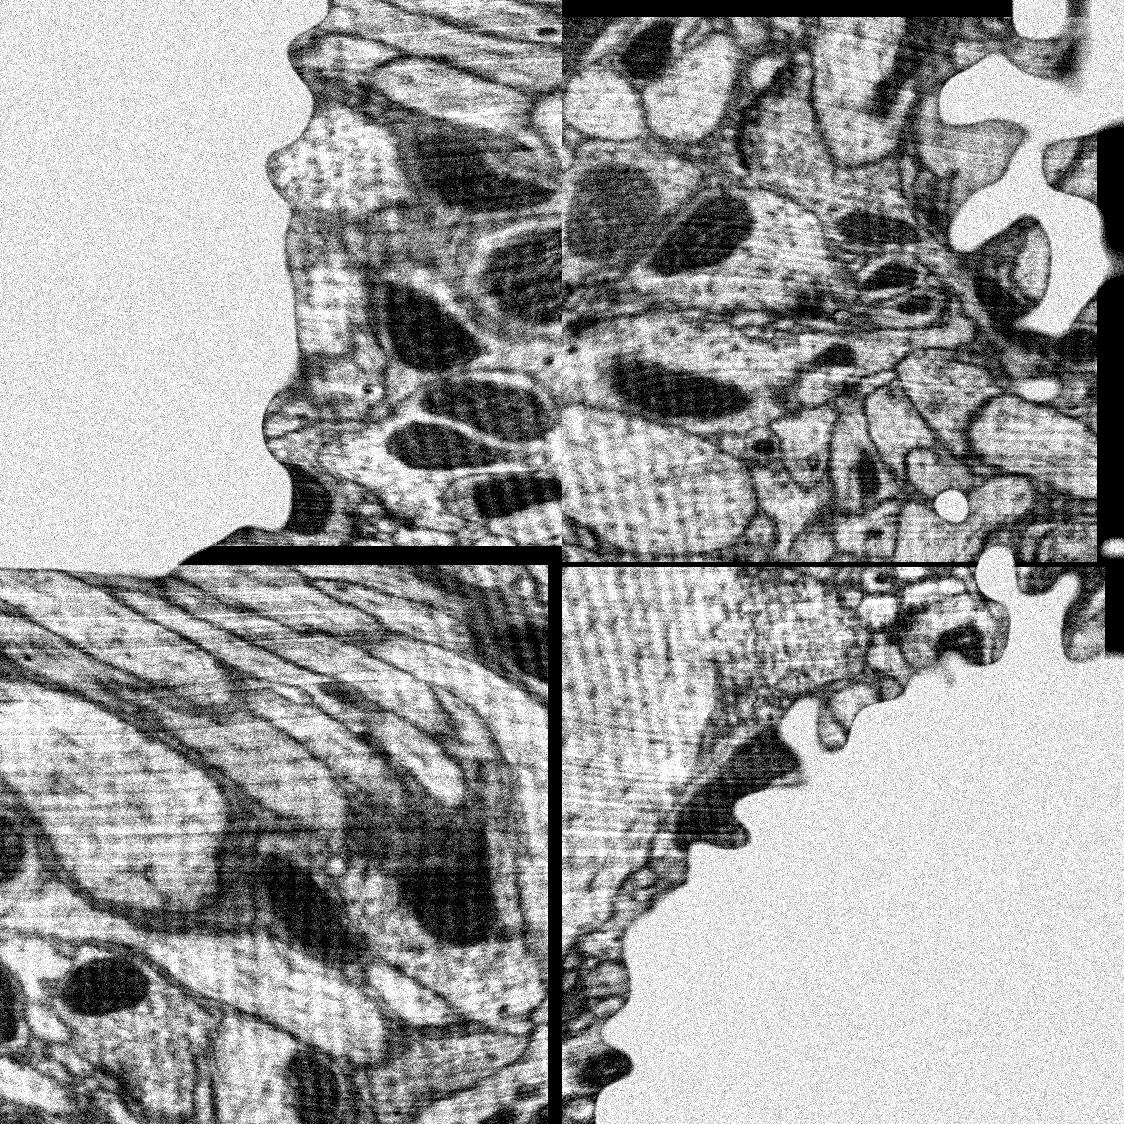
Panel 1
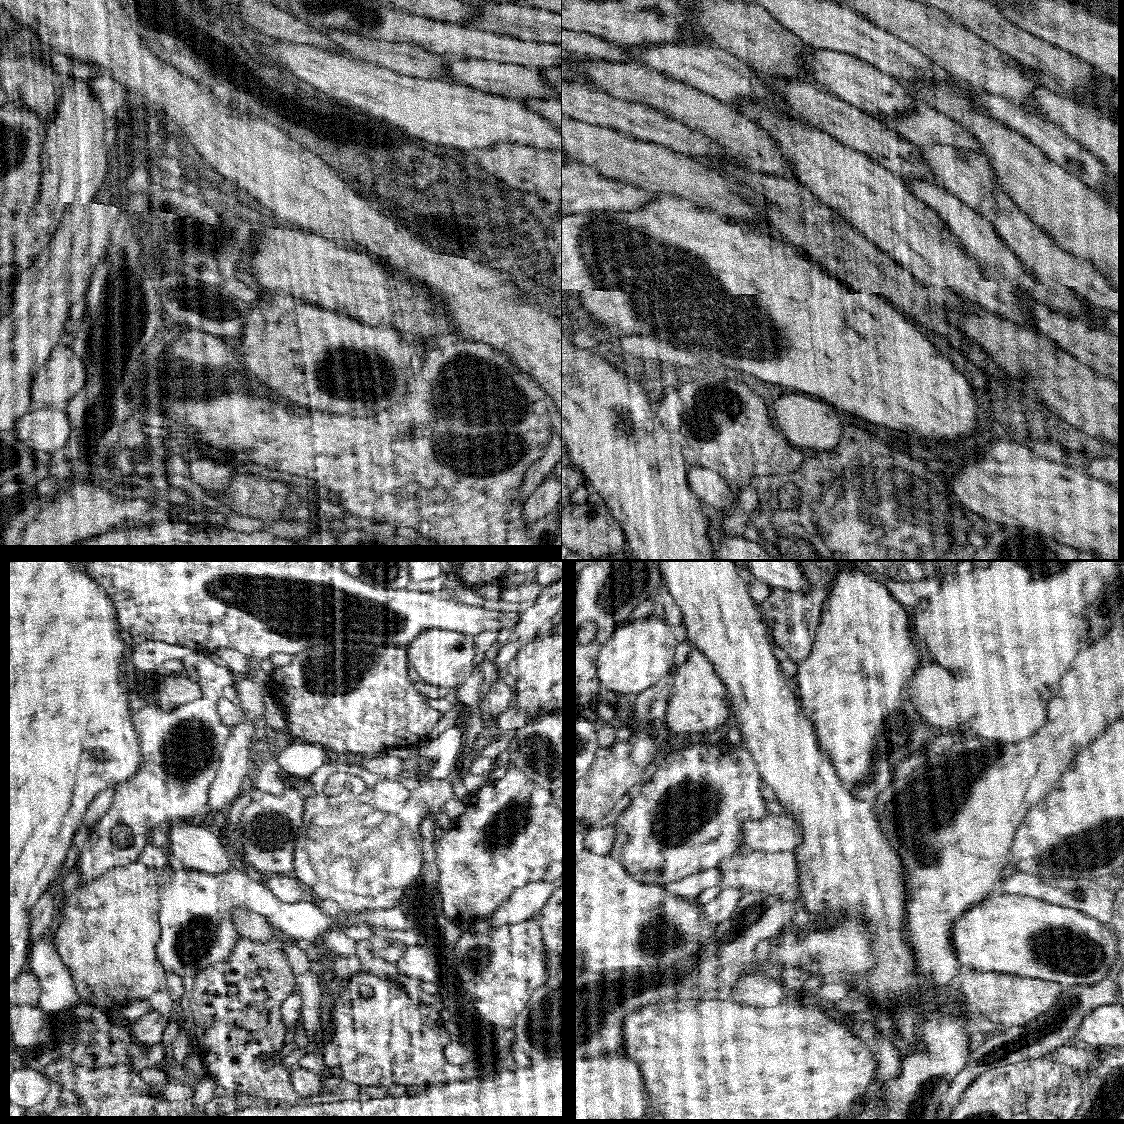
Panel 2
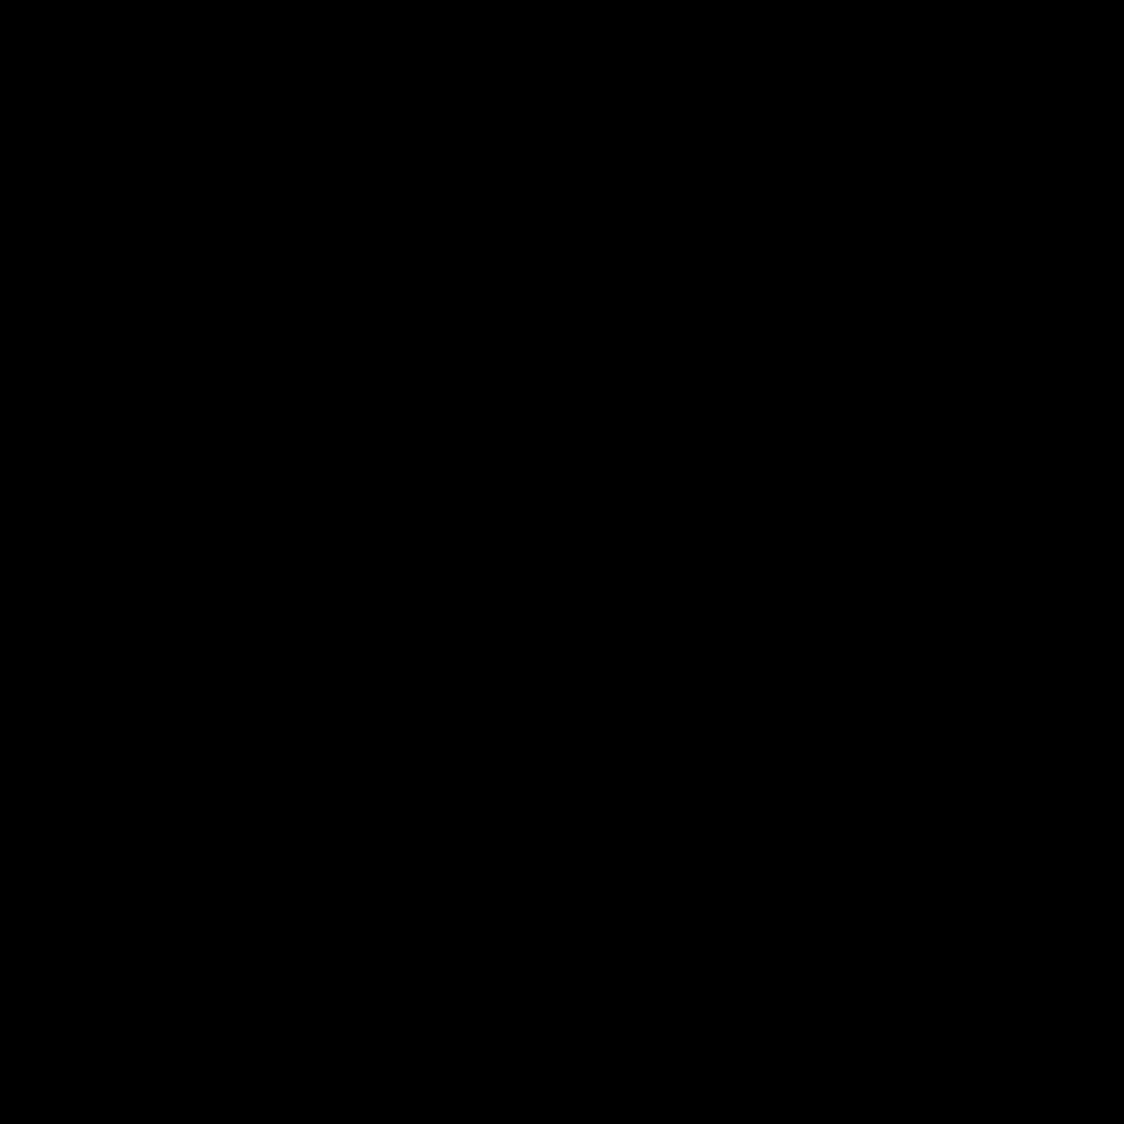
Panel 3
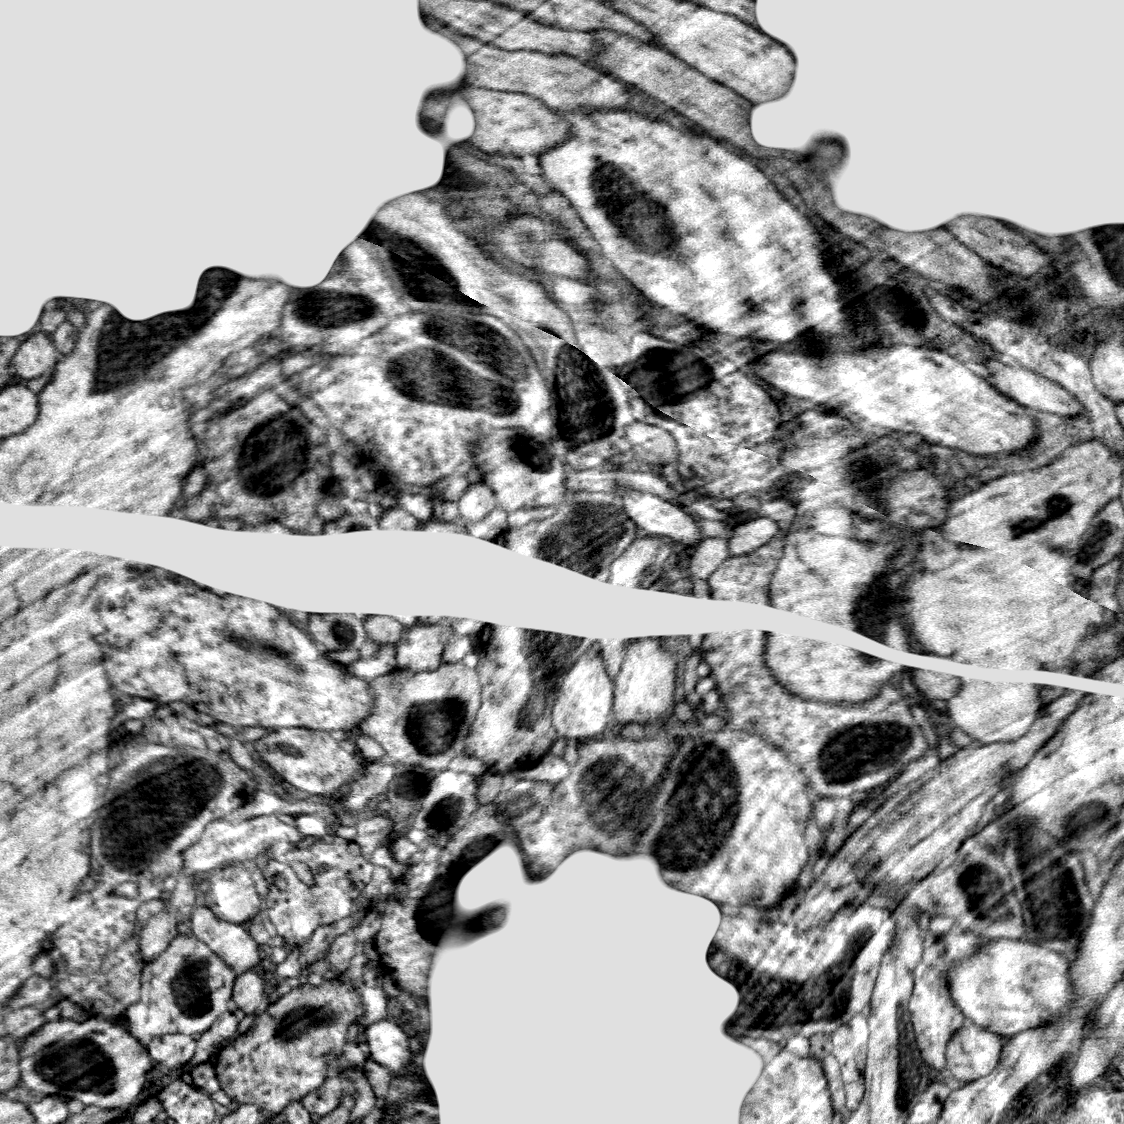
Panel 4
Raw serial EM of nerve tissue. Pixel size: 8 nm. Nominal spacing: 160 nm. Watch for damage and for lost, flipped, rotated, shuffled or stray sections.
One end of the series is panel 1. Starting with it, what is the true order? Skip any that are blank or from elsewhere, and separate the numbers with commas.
1, 4, 2

